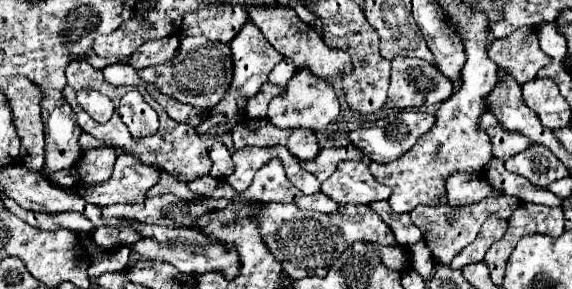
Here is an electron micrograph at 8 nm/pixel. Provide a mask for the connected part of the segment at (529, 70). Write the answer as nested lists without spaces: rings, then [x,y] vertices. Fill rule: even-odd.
[[[522,26],[502,40],[492,40],[488,58],[494,60],[500,70],[510,70],[518,84],[534,80],[538,71],[552,62],[552,58],[542,52],[532,26]]]

